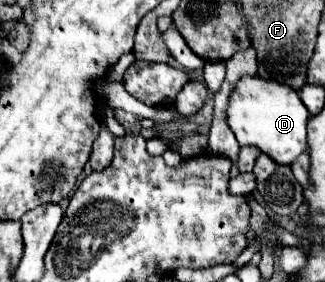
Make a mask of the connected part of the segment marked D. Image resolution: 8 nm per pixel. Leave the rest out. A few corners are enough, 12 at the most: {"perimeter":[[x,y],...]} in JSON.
{"perimeter":[[241,78],[227,122],[283,166],[309,150],[293,88]]}

